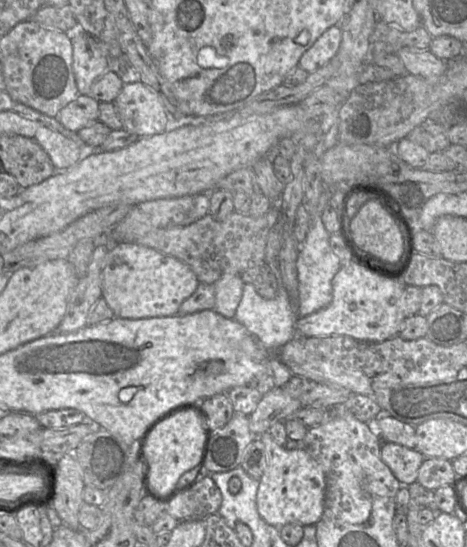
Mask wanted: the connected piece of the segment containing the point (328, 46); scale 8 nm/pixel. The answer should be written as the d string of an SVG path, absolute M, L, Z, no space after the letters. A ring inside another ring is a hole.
M339 25L328 28L316 42L305 51L299 59L298 66L308 73L329 62L339 50L342 40L342 30Z

